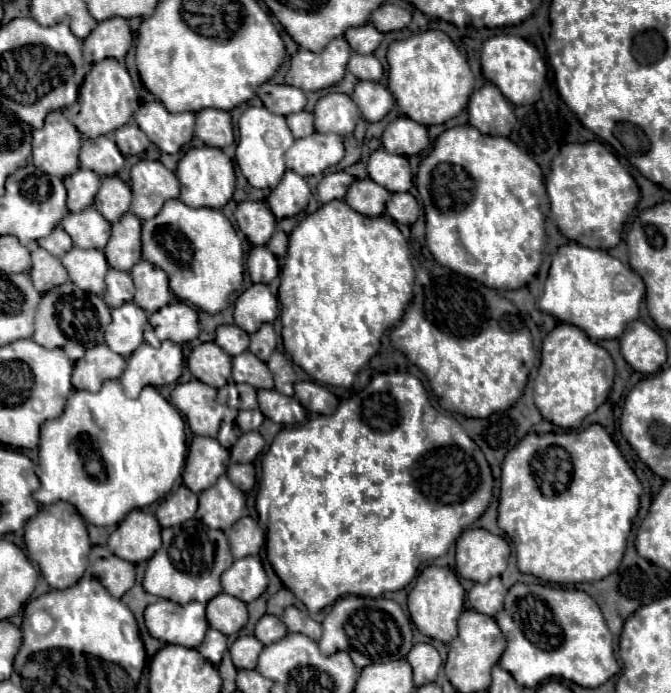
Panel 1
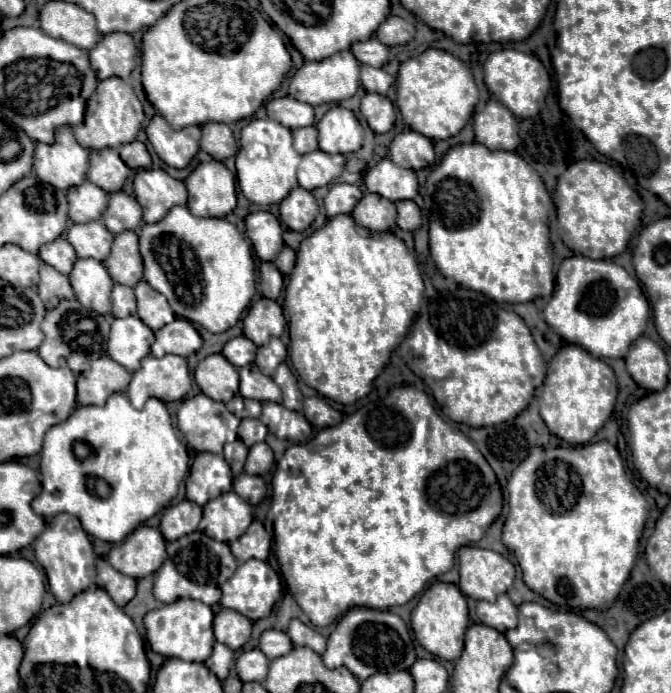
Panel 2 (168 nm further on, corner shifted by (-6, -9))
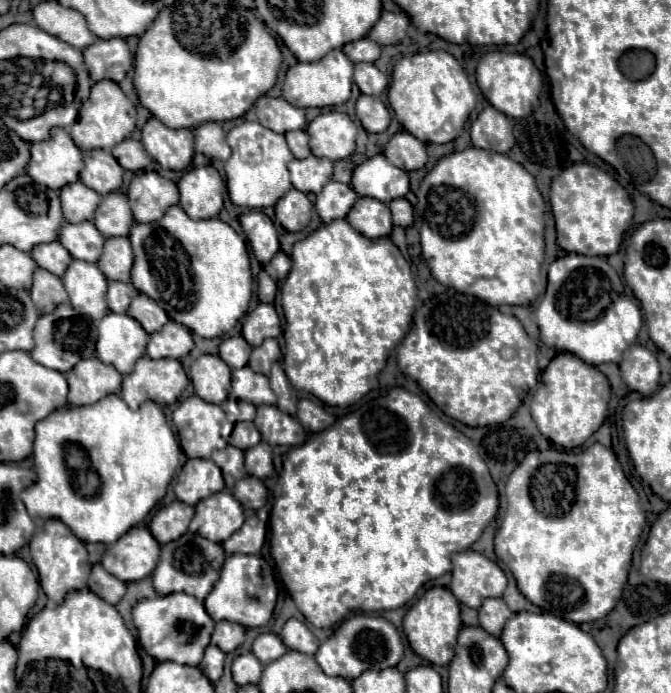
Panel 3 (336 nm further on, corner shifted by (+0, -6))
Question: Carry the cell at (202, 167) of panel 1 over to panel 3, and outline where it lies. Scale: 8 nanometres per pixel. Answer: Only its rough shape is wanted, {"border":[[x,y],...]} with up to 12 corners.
{"border":[[213,165],[187,171],[177,185],[189,217],[223,209],[225,181]]}

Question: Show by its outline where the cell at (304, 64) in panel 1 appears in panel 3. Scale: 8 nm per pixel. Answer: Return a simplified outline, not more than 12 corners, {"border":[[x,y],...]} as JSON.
{"border":[[341,49],[295,63],[283,99],[331,107],[351,97],[353,63]]}

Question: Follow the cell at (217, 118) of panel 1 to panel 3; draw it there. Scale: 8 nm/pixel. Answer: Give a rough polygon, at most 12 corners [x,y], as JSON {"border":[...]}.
{"border":[[219,123],[195,131],[195,151],[209,159],[229,159],[231,149]]}

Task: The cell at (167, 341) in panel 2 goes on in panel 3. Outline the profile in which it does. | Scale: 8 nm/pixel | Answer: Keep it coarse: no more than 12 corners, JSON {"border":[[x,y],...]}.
{"border":[[175,321],[153,333],[147,355],[181,359],[193,349],[191,331]]}

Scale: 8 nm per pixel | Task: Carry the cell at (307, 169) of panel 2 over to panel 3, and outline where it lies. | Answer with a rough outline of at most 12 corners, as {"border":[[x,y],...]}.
{"border":[[315,155],[293,159],[295,189],[319,193],[331,181],[333,161]]}

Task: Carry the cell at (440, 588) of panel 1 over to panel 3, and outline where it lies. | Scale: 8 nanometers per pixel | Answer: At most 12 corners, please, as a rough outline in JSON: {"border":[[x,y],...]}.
{"border":[[447,587],[427,589],[403,619],[411,649],[453,659],[463,623]]}

